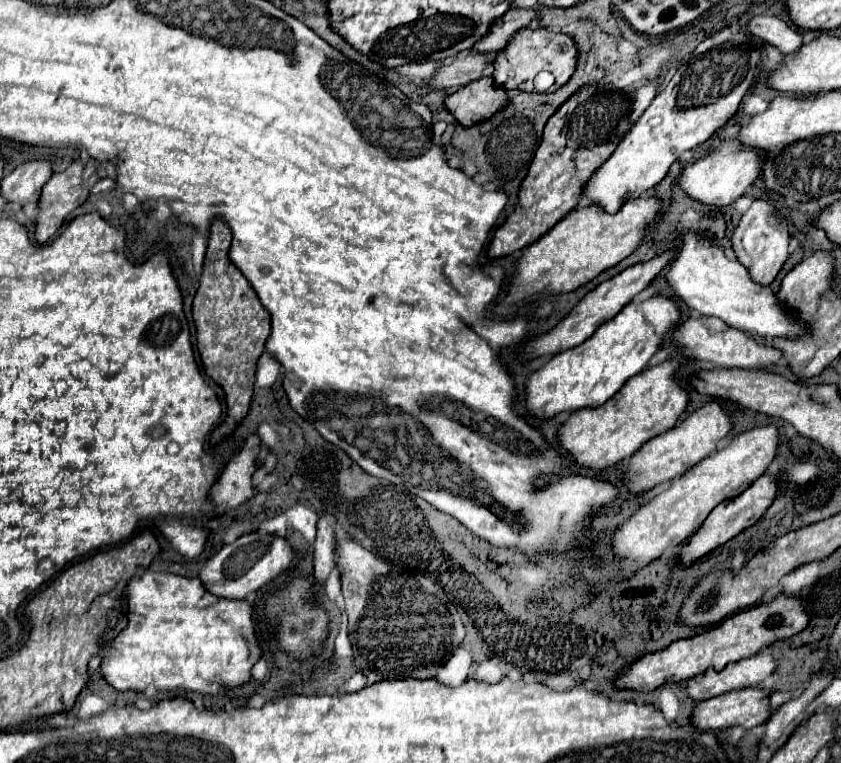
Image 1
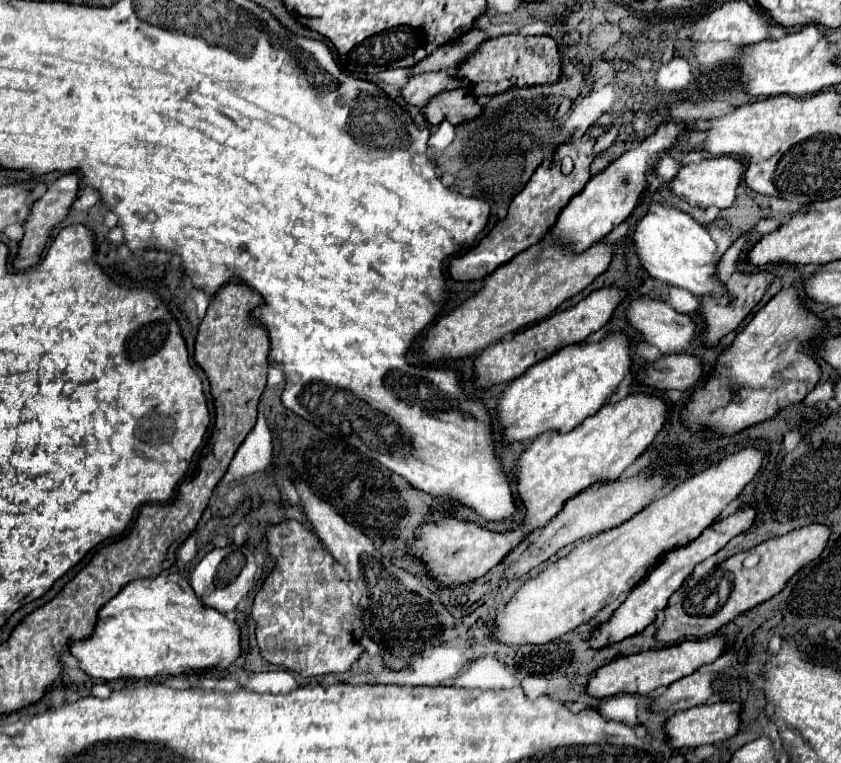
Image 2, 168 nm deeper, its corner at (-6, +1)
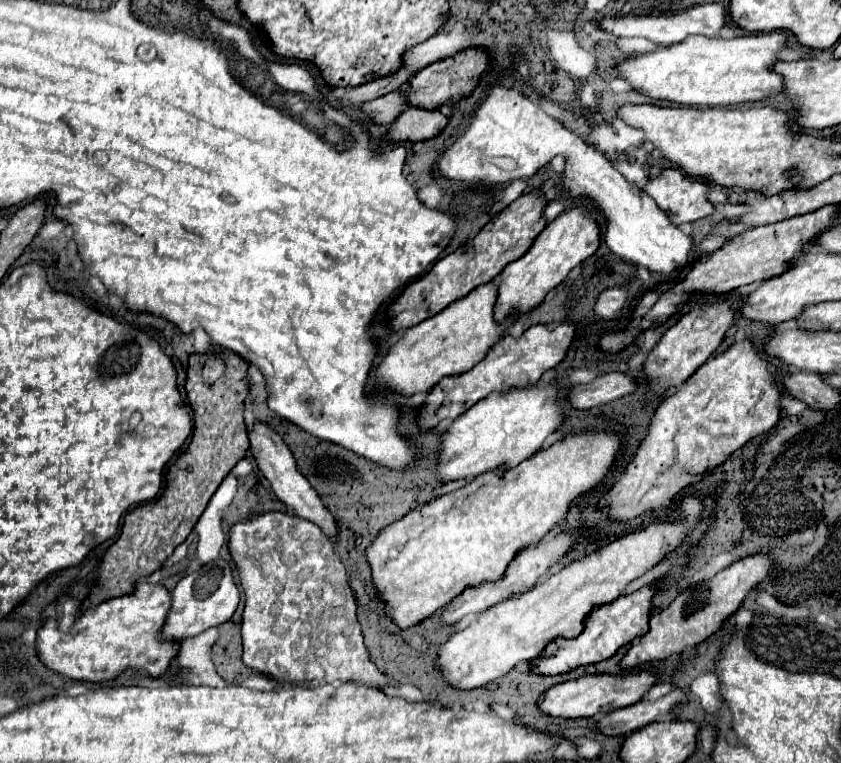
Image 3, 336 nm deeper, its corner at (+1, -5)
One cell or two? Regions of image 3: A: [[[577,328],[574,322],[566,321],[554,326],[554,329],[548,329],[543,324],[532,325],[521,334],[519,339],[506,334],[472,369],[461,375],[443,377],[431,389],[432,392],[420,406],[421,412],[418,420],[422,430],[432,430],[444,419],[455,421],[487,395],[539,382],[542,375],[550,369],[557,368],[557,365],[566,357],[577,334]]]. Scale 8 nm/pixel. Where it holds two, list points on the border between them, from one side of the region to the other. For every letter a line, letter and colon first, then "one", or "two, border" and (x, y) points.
A: one

